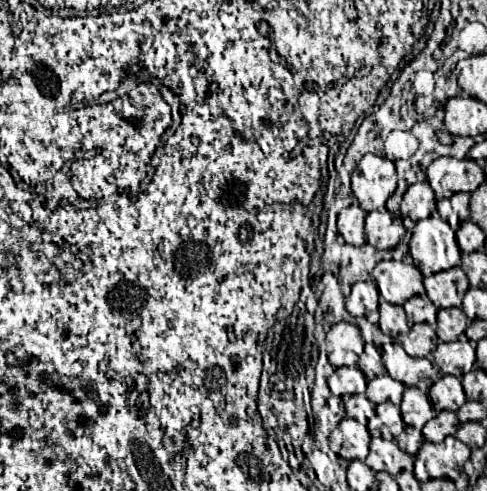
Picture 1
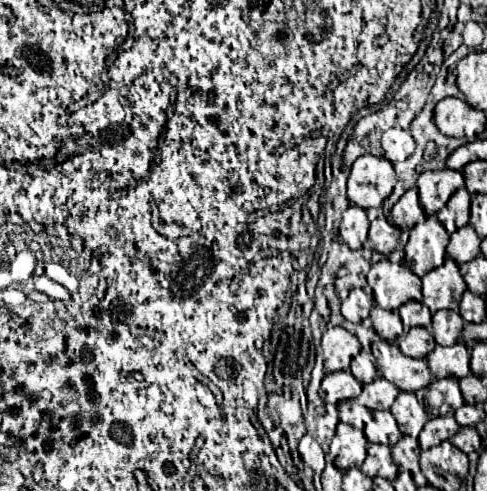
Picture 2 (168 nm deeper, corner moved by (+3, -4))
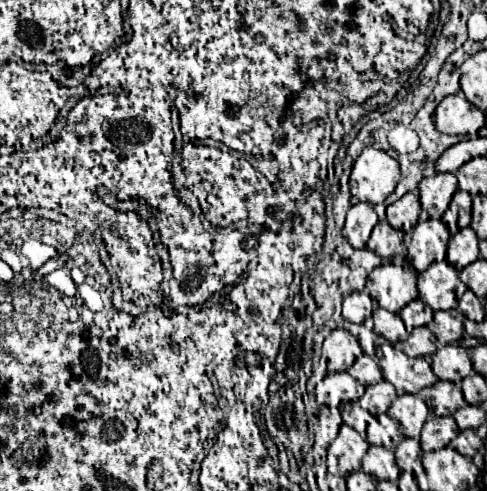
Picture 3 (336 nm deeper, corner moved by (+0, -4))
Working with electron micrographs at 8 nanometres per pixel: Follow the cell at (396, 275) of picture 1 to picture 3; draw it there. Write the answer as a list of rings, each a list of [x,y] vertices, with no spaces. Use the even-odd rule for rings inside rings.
[[[382,264],[378,268],[374,268],[368,274],[368,282],[366,282],[366,292],[372,296],[372,300],[376,300],[384,310],[388,312],[400,312],[408,302],[418,298],[418,274],[410,268],[402,268],[396,264]]]

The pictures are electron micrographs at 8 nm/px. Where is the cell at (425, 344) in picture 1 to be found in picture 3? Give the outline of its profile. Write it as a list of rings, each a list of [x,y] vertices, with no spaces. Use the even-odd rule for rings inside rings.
[[[426,326],[414,328],[412,334],[402,342],[402,350],[406,356],[428,356],[436,352],[436,338]]]

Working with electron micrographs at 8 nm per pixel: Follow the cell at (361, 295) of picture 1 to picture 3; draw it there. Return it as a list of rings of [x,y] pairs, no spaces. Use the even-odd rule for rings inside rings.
[[[352,292],[350,296],[344,298],[344,308],[342,308],[342,316],[348,320],[348,322],[360,322],[366,321],[372,317],[373,313],[373,300],[370,300],[368,294],[364,292]]]

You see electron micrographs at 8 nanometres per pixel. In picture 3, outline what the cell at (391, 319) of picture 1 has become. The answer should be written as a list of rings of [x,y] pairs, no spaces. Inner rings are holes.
[[[374,310],[374,332],[384,336],[390,342],[400,342],[408,338],[408,332],[404,328],[404,322],[398,314],[392,314],[388,310]]]

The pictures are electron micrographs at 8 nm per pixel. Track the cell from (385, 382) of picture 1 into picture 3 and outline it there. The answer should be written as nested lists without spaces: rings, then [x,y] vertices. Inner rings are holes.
[[[380,380],[372,386],[366,386],[366,392],[364,396],[358,400],[358,403],[364,410],[368,410],[370,414],[382,414],[382,412],[388,412],[390,404],[394,402],[396,398],[396,390],[392,384],[388,384],[386,380]]]

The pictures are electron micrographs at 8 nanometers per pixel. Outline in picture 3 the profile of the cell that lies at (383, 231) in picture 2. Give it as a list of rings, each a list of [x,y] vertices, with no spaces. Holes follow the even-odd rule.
[[[380,220],[376,224],[376,228],[372,230],[372,236],[370,236],[366,246],[382,258],[392,258],[392,256],[400,254],[402,238],[404,238],[404,232],[392,228],[388,224],[388,220]]]

